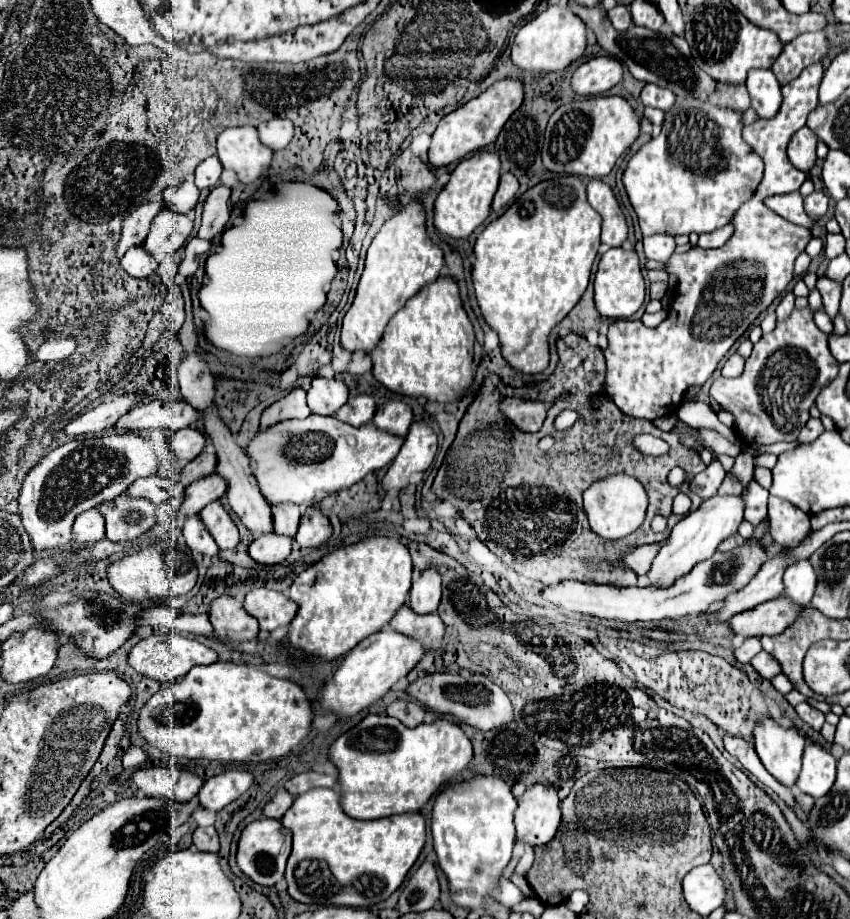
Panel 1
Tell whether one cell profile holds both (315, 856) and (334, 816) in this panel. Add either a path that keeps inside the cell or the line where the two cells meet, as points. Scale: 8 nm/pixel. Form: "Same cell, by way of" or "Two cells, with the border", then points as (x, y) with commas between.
Same cell, by way of (325, 836)

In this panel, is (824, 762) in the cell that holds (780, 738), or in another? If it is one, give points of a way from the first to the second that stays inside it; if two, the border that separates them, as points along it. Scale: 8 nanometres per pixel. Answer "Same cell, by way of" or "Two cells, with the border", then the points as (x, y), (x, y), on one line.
Two cells, with the border (796, 789), (795, 784), (798, 780), (801, 771), (803, 752), (805, 746), (809, 742)

